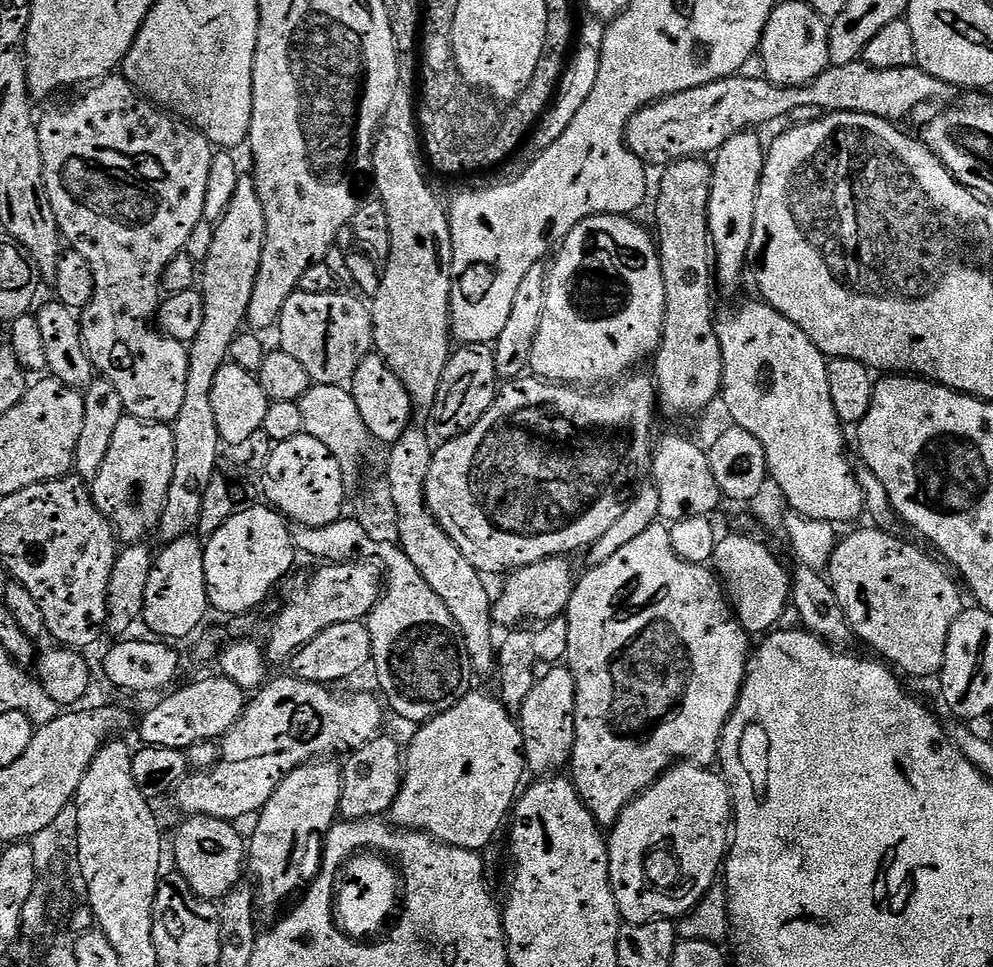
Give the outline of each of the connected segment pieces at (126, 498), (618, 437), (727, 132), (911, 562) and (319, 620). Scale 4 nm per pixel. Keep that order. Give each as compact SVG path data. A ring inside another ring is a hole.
M125 414L114 429L114 438L110 438L110 451L106 454L106 462L102 462L102 470L98 470L98 478L90 481L90 491L92 500L112 523L117 537L124 542L140 542L151 528L153 531L160 523L166 494L170 490L170 478L174 478L174 434L171 427Z
M528 374L519 380L507 381L497 391L496 400L486 410L480 421L466 434L454 440L445 440L432 453L430 474L426 474L426 502L434 518L450 534L454 546L466 554L470 566L474 566L482 574L488 572L504 572L511 574L518 568L525 568L548 560L551 556L567 557L568 552L576 552L579 548L588 548L596 544L624 515L632 504L632 499L640 492L640 483L649 475L654 455L654 439L652 440L652 423L658 413L658 389L651 375L629 375L619 382L613 383L605 396L591 396L591 391L581 390L571 384L557 384L541 380Z
M863 62L830 66L808 84L789 88L766 79L749 79L737 74L706 86L694 86L694 90L682 90L638 109L624 129L624 143L627 151L634 153L645 165L667 166L679 160L715 154L740 132L759 129L759 124L772 124L779 116L791 117L792 112L802 106L818 106L826 114L853 112L901 122L919 108L932 108L933 113L944 112L957 103L956 95L956 85L926 74L919 66L898 70L878 70Z
M875 526L867 527L861 532L850 533L845 540L843 537L837 543L832 561L826 569L834 594L838 594L838 602L842 602L848 627L852 629L857 641L865 640L877 652L873 652L877 657L883 658L905 677L906 675L935 677L940 667L944 665L950 626L954 626L962 611L961 585L955 579L952 581L948 577L949 569L935 555L927 556L919 548L921 547L919 543L907 544L906 541L899 540L899 535L884 532Z
M367 559L347 564L329 563L327 566L320 566L320 569L305 584L298 585L285 598L280 613L273 618L272 625L268 628L268 644L266 643L269 665L276 666L283 660L284 663L291 661L293 654L302 650L302 646L306 646L306 642L318 638L318 634L322 634L322 630L326 630L330 626L338 626L342 622L354 622L355 620L367 621L369 614L372 613L373 606L380 601L384 573L385 569L379 563L369 562Z

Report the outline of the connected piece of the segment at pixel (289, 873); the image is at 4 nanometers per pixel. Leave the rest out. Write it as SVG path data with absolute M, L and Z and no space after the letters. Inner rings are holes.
M321 758L291 772L255 817L256 829L246 844L246 864L256 875L258 908L268 922L275 921L279 908L305 887L304 867L312 860L312 848L321 847L340 816L344 774L341 765L335 762L332 758Z

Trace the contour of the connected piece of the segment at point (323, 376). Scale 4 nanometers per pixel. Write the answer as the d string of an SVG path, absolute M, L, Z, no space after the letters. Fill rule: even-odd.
M299 290L292 292L286 298L286 306L282 306L278 321L280 332L279 347L290 358L295 358L310 374L313 385L335 384L347 385L353 374L362 366L362 362L373 351L372 339L372 309L367 303L363 304L356 296L347 296L347 291L337 290L326 294L306 294Z

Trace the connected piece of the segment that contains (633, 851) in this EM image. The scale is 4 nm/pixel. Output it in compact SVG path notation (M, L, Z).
M687 762L669 768L647 791L628 804L612 825L607 837L610 882L622 914L634 911L637 904L652 918L683 918L712 891L726 860L730 825L734 820L728 781L719 771L712 771L716 770Z

